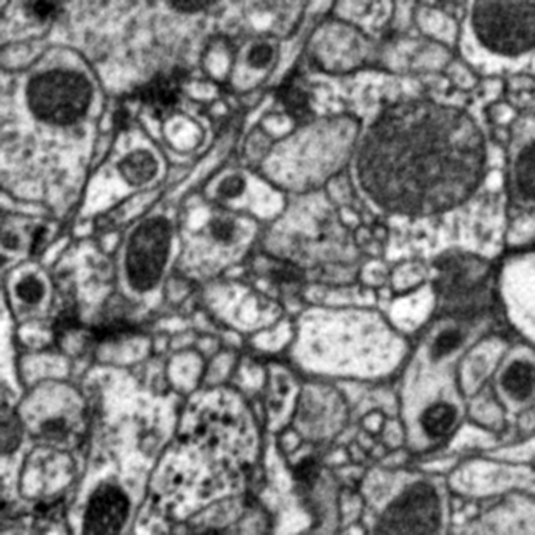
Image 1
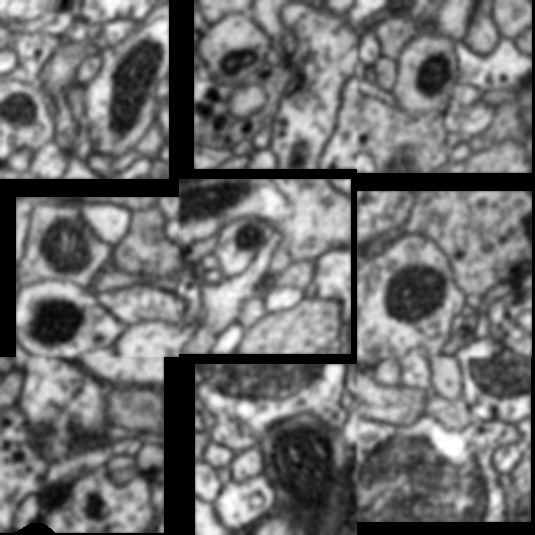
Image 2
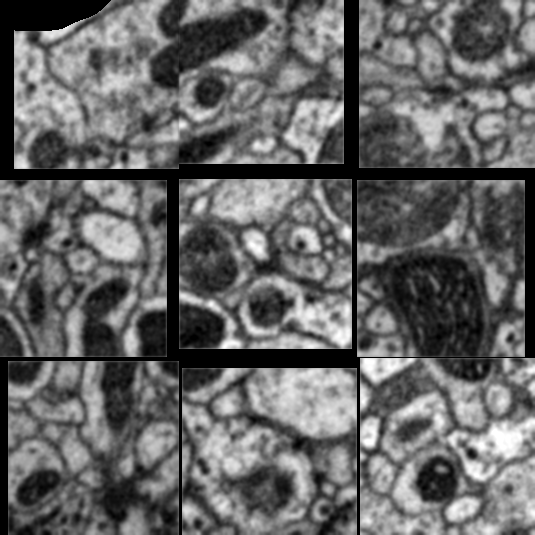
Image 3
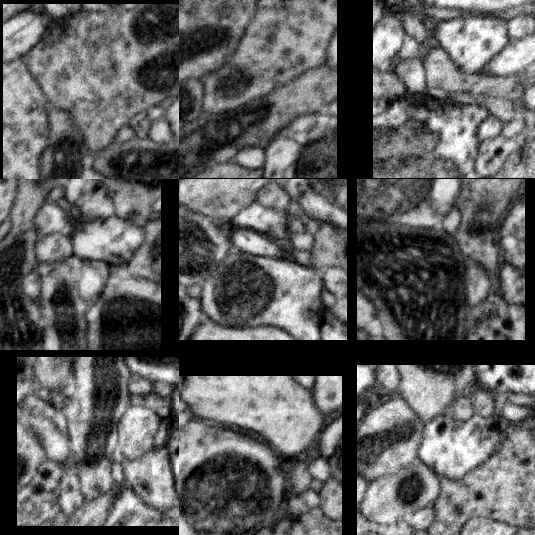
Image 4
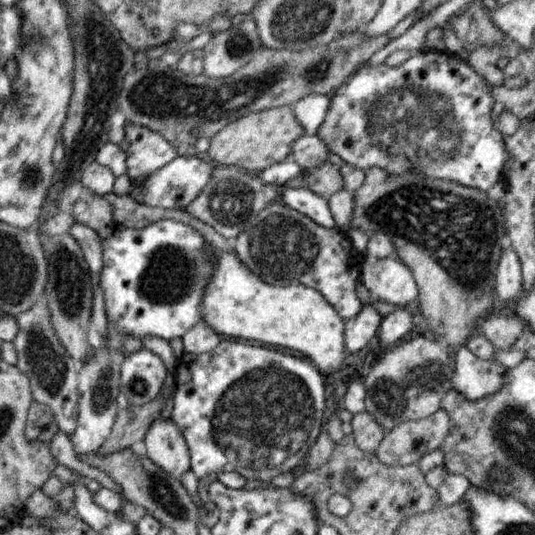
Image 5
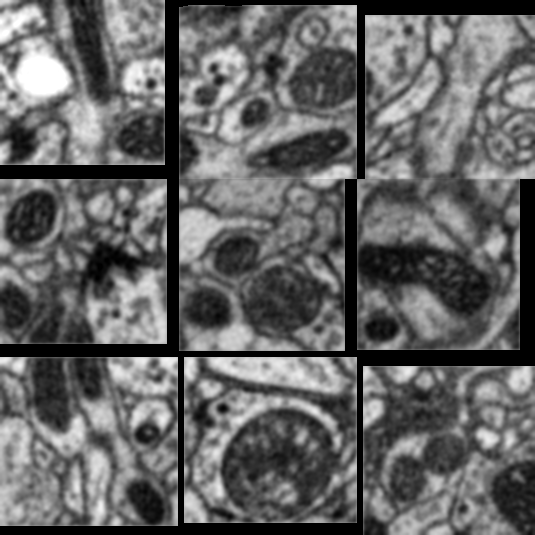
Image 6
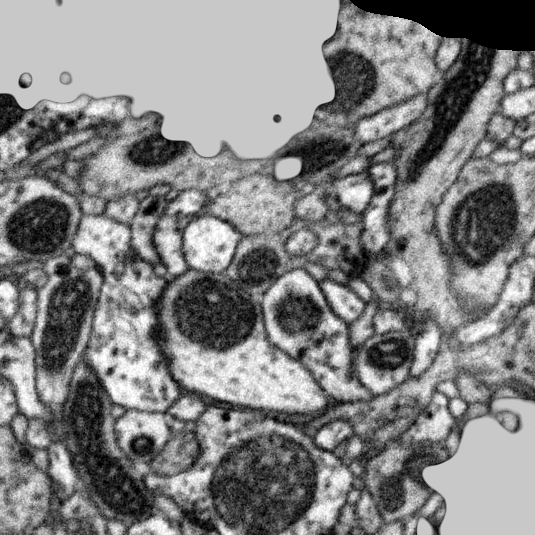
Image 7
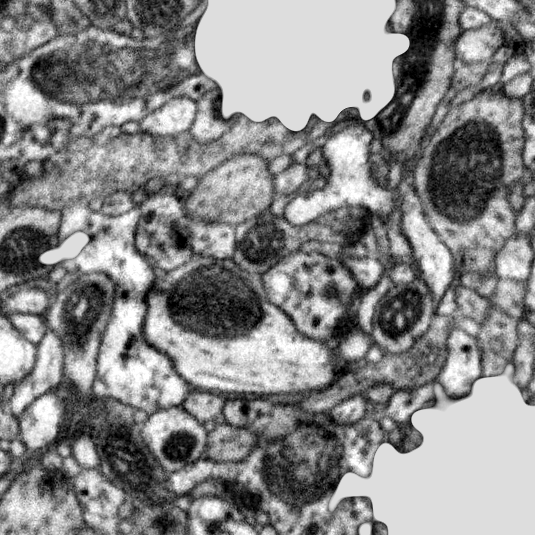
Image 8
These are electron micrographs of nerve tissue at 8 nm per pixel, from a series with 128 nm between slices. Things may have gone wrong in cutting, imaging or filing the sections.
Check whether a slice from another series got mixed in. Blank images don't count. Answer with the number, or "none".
none

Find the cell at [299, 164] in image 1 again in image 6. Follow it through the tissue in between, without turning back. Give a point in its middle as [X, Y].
[259, 190]

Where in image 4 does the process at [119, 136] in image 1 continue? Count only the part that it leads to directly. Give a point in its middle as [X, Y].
[113, 240]

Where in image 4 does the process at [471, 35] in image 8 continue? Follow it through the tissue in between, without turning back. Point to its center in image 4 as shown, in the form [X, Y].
[520, 54]

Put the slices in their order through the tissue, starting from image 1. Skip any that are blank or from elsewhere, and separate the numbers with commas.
1, 2, 3, 4, 5, 6, 7, 8

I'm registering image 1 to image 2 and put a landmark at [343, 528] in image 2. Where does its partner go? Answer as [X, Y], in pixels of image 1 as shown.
[506, 343]

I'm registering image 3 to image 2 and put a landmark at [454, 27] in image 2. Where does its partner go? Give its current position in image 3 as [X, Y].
[449, 419]

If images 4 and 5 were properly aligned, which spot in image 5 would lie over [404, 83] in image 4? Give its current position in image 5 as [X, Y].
[428, 30]

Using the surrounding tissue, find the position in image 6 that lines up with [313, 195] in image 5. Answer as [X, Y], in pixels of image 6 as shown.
[316, 247]

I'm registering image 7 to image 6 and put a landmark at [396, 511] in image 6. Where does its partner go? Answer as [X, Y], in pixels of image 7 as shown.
[380, 515]

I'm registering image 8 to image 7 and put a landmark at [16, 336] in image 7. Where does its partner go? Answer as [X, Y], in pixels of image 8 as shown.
[33, 360]

